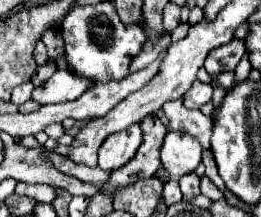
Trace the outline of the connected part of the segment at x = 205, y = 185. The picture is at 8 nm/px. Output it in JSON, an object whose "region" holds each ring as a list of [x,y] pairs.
{"region":[[[202,175],[202,179],[200,179],[200,193],[206,195],[208,199],[224,199],[224,195],[212,185],[212,181],[206,175]]]}

